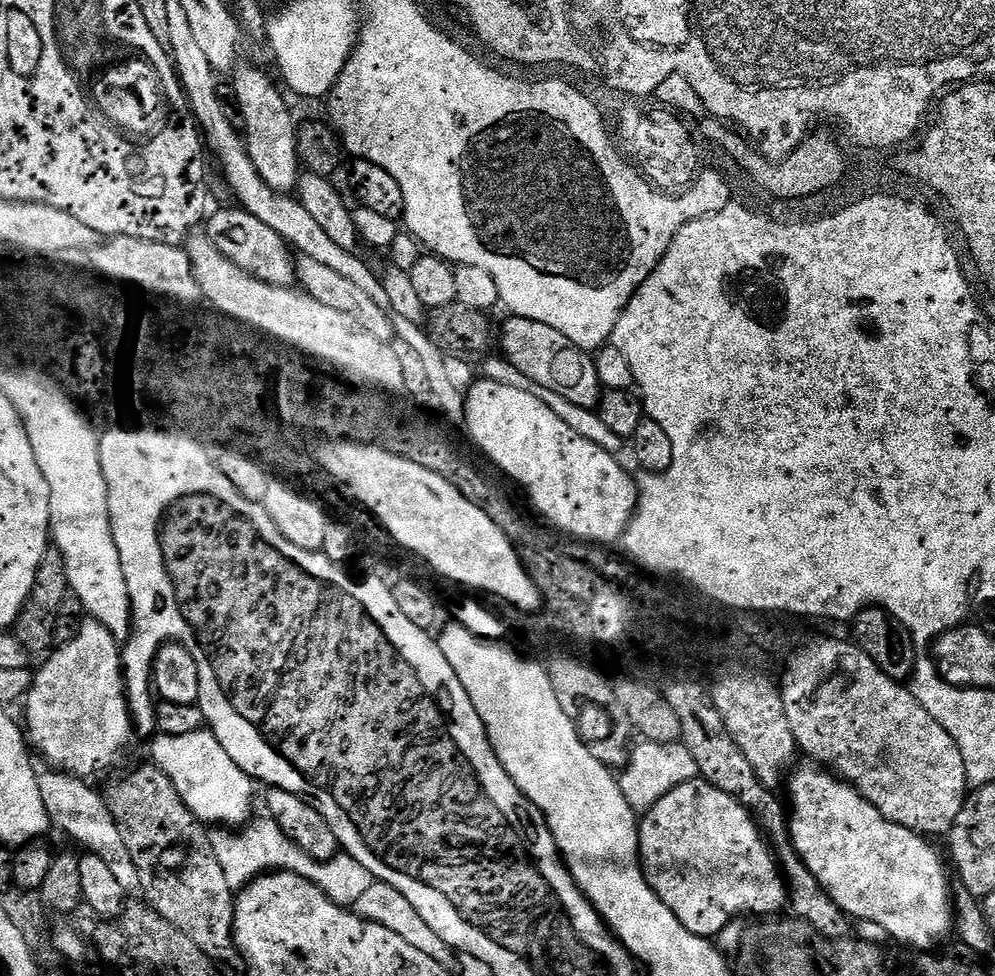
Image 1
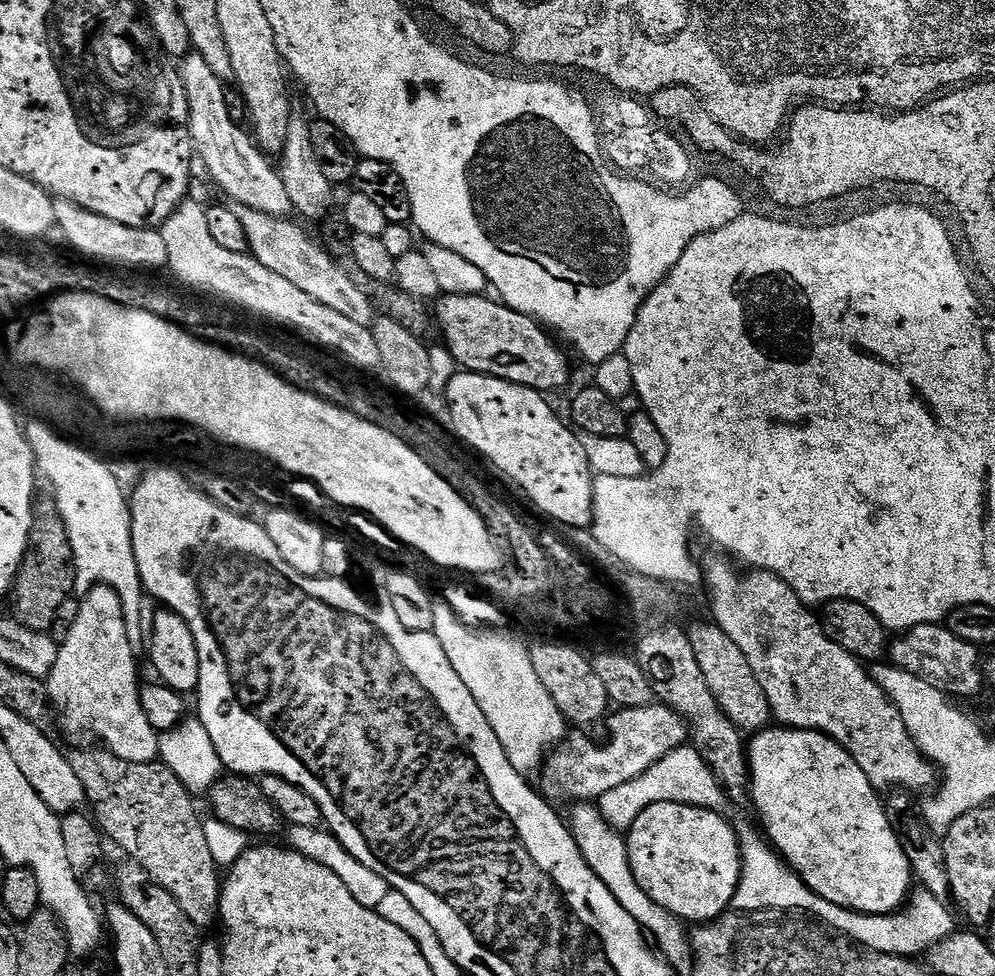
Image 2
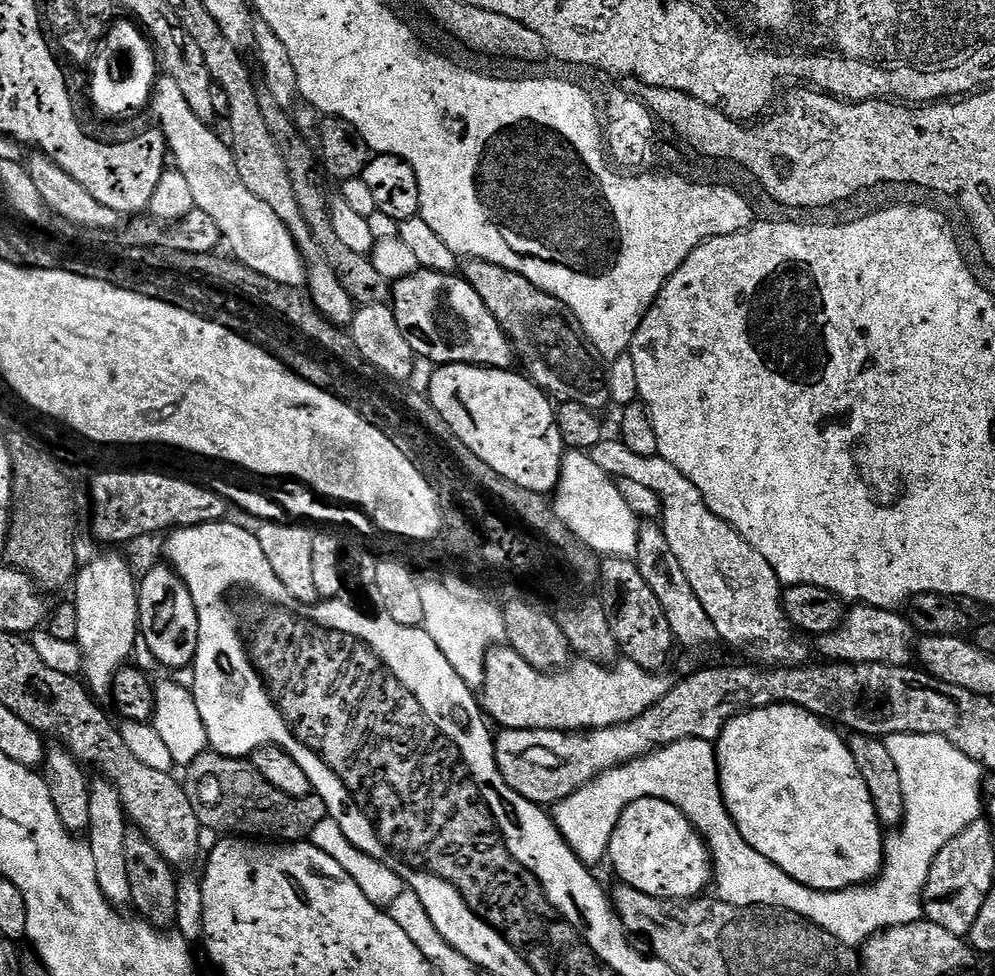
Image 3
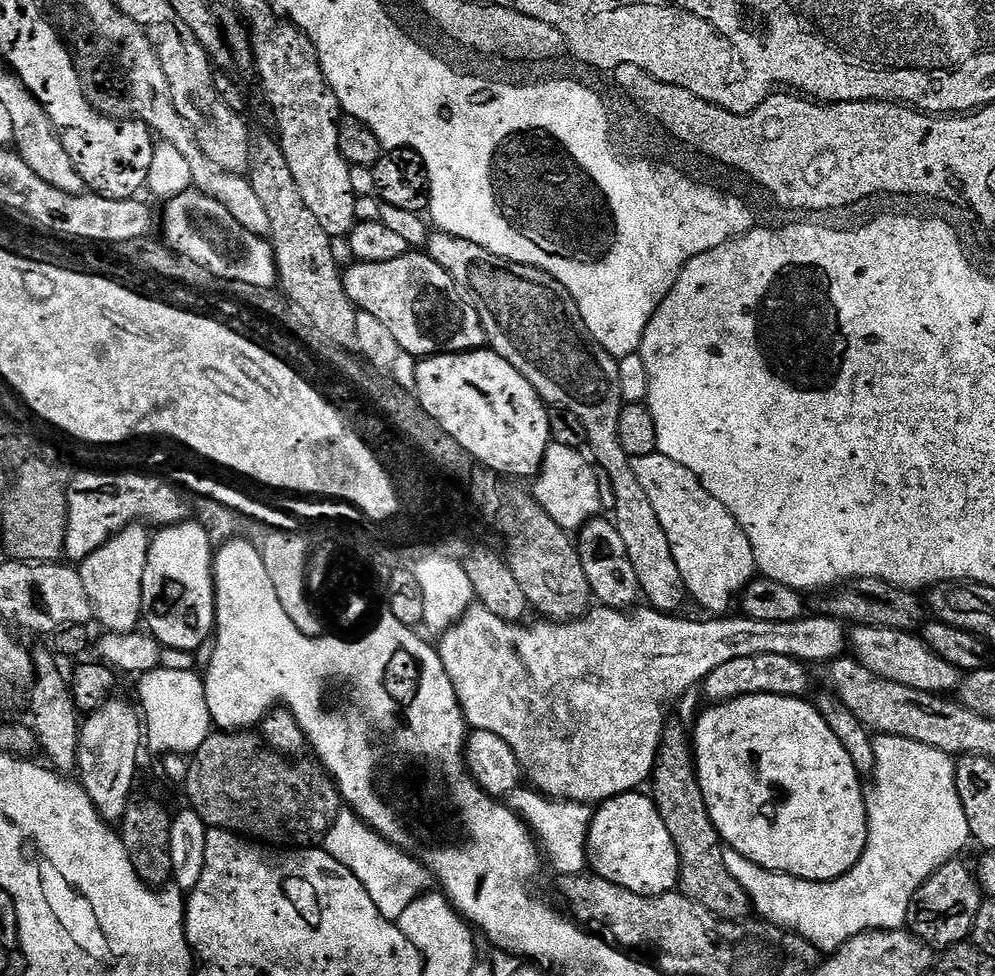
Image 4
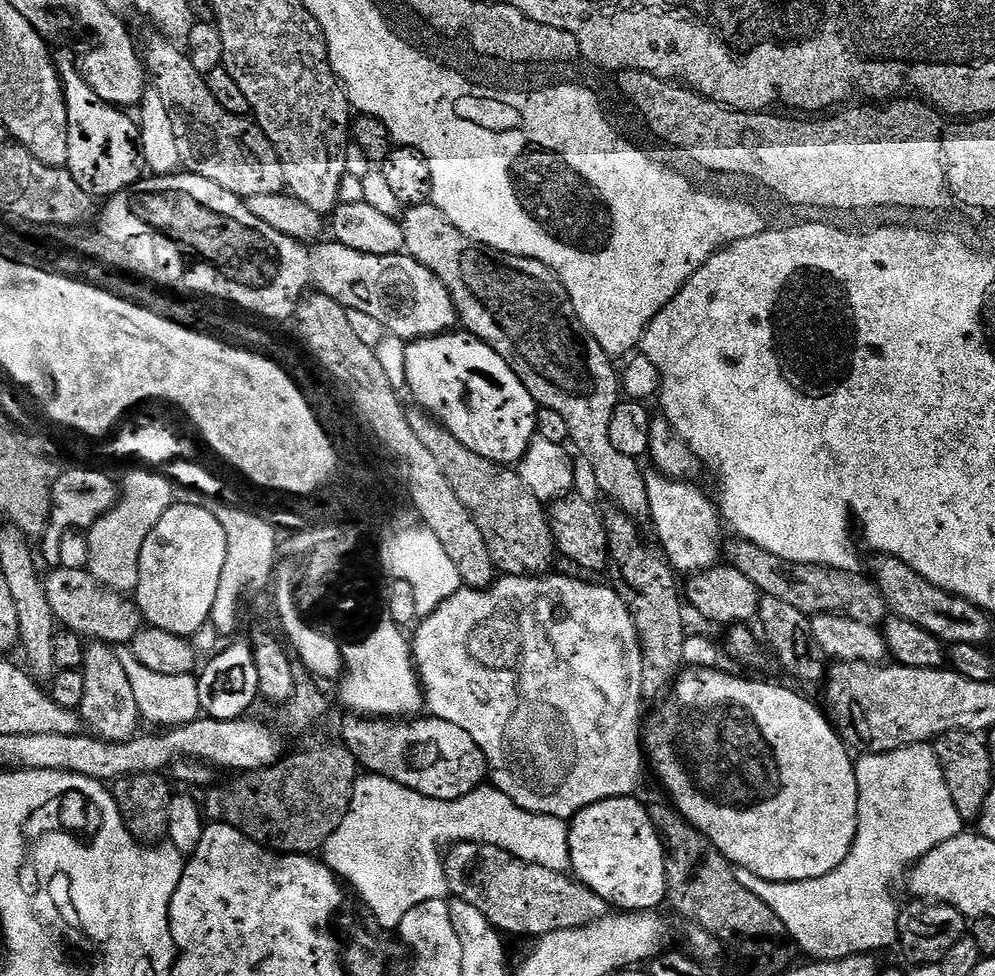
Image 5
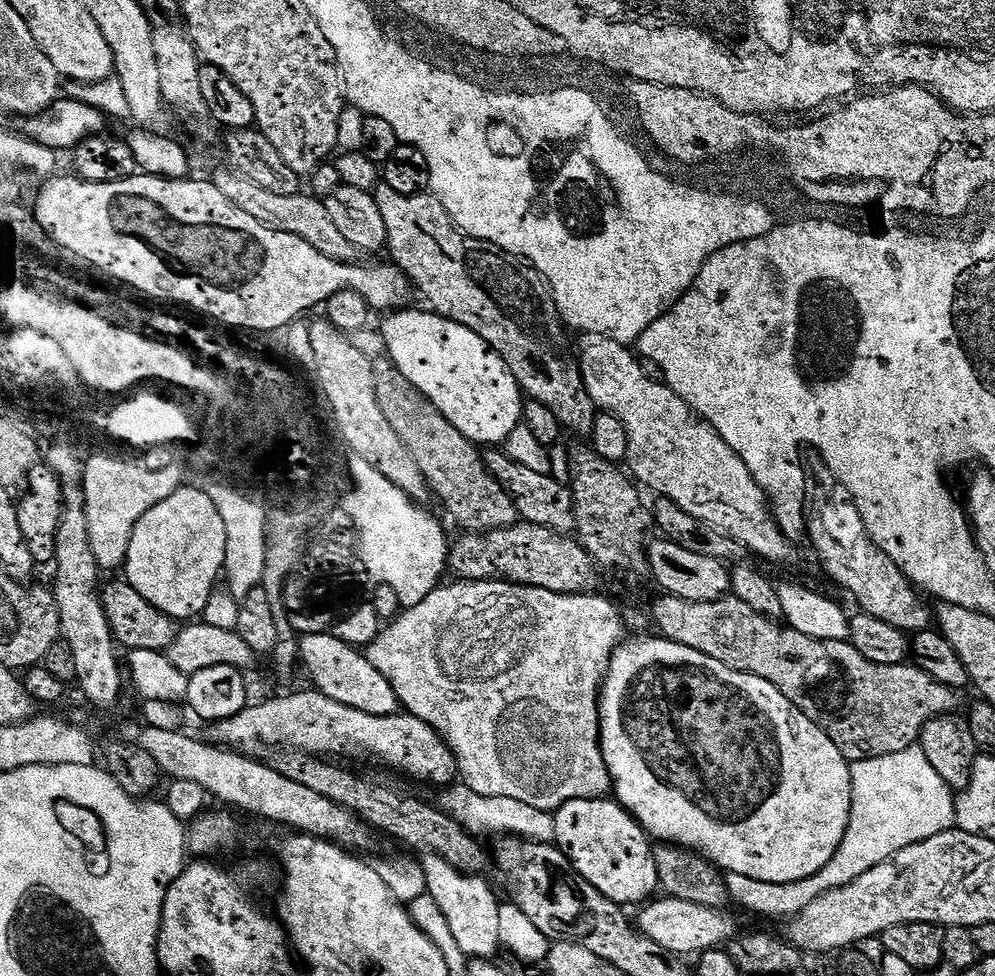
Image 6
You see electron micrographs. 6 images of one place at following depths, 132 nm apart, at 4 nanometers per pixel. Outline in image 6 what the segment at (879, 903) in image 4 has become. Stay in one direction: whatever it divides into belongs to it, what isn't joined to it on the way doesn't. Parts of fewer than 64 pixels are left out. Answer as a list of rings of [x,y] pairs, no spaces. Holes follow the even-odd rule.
[[[913,746],[906,750],[898,750],[898,754],[886,754],[882,758],[869,760],[854,760],[850,764],[852,770],[852,805],[850,806],[850,822],[846,826],[846,834],[830,862],[818,870],[810,878],[793,884],[767,884],[758,882],[754,878],[746,878],[746,874],[727,873],[724,876],[724,885],[728,887],[731,903],[741,904],[760,916],[784,916],[791,918],[797,916],[814,898],[826,894],[835,888],[846,886],[854,882],[854,878],[862,878],[866,870],[886,862],[898,850],[906,850],[906,846],[914,846],[926,838],[934,838],[943,832],[953,831],[956,823],[956,796],[952,787],[930,766],[930,758],[919,748]]]

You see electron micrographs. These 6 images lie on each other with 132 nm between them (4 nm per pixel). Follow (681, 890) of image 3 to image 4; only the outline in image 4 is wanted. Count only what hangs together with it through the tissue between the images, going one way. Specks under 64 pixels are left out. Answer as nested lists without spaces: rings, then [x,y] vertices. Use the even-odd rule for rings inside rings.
[[[637,790],[612,796],[595,809],[588,831],[588,863],[595,875],[606,878],[606,882],[614,882],[614,886],[634,890],[634,894],[643,896],[661,896],[677,891],[680,883],[680,854],[676,849],[676,840],[662,820],[662,814],[656,809],[651,795],[644,793],[643,796],[642,793]]]

